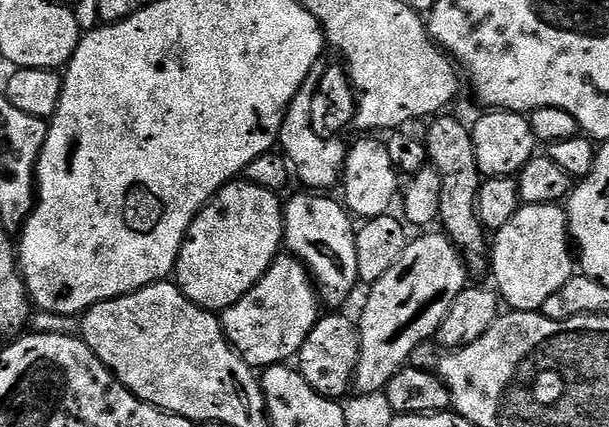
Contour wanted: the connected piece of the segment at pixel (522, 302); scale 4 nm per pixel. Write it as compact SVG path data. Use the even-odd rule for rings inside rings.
M560 204L556 205L522 205L517 214L501 229L496 230L491 241L491 274L502 302L510 310L519 313L535 313L547 303L550 295L555 295L563 283L567 283L575 275L575 257L569 254L571 234L569 218Z

